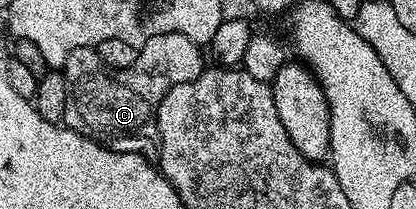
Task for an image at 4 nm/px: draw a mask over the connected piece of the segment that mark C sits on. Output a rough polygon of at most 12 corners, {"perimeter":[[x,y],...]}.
{"perimeter":[[177,31],[112,71],[95,47],[62,68],[63,126],[112,151],[160,153],[158,105],[206,70]]}

